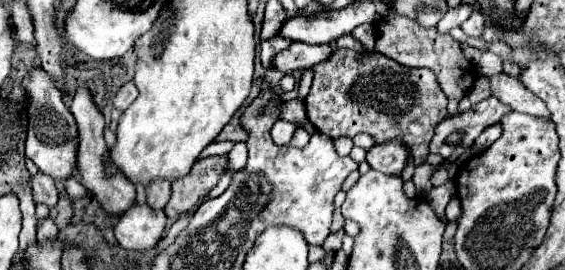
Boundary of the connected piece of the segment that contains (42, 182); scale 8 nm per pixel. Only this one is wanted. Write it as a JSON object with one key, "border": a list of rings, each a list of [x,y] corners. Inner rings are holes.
{"border":[[[38,173],[30,177],[30,187],[32,187],[32,197],[36,203],[46,203],[52,207],[58,201],[58,189],[52,177]]]}

